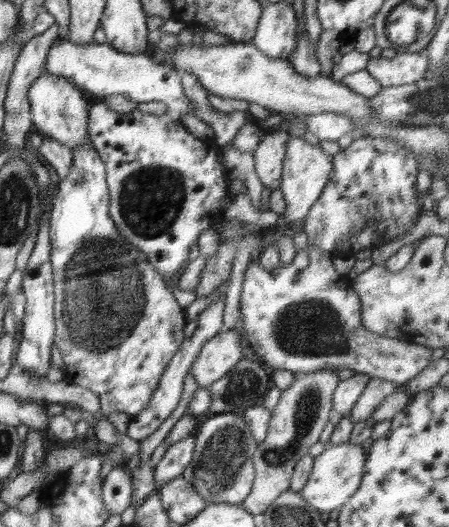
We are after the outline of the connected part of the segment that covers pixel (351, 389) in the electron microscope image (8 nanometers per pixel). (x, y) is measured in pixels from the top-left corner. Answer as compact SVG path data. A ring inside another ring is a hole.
M355 372L352 377L339 381L336 386L336 391L332 397L332 410L330 413L331 421L326 423L320 435L320 441L328 445L334 427L339 423L339 419L349 416L355 402L367 385L372 381L372 378L365 373Z

